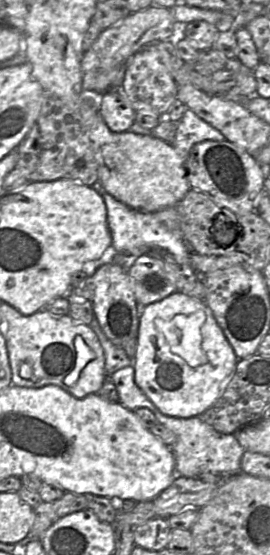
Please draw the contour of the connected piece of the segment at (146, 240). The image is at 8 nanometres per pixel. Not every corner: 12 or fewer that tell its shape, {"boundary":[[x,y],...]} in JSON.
{"boundary":[[105,191],[115,252],[165,249],[190,263],[181,230],[154,213],[128,207]]}

